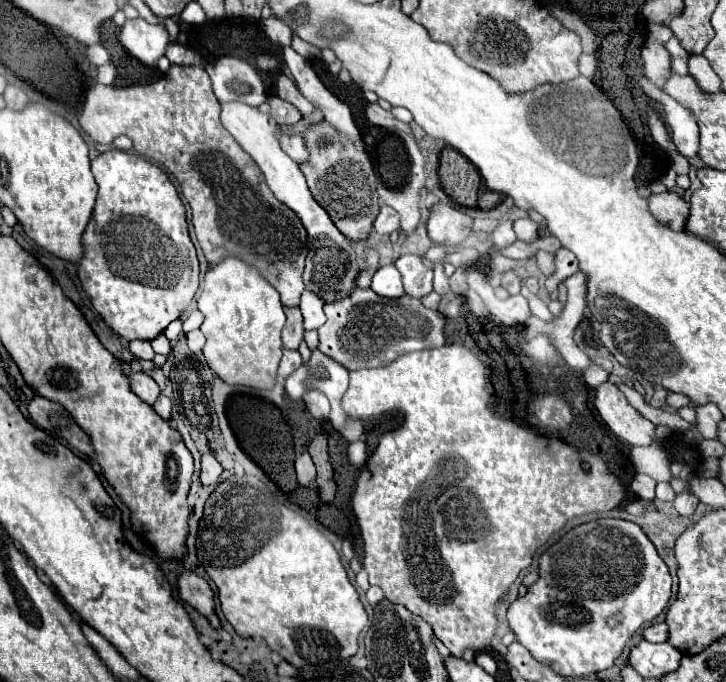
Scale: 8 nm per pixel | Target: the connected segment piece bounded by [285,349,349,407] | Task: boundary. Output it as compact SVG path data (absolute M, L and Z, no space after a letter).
M315 349L311 361L285 381L285 391L291 399L299 401L305 389L317 389L329 397L333 407L339 407L341 397L347 391L347 383L349 371Z

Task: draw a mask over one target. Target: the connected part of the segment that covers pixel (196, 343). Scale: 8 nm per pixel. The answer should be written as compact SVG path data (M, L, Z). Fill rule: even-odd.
M195 329L195 331L189 331L185 337L187 337L187 345L189 345L189 349L191 349L193 353L201 353L201 349L203 349L203 345L205 345L205 337L203 337L203 333L201 333L199 329Z

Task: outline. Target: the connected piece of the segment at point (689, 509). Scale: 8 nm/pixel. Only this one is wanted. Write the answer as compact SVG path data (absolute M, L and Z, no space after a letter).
M683 491L683 493L677 495L677 499L675 499L673 505L675 505L675 509L677 509L679 515L693 517L693 513L695 513L695 509L699 505L699 499L691 491Z

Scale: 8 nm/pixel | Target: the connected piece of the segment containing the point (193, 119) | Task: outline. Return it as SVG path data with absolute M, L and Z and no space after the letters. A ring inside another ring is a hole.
M171 65L167 75L151 85L135 85L123 89L105 87L99 83L93 85L87 91L83 111L79 115L79 125L95 143L111 143L115 137L127 135L133 141L133 149L141 157L157 161L177 177L183 197L191 207L195 235L209 267L215 267L225 257L237 257L253 265L265 277L265 281L279 291L283 305L297 307L299 297L305 289L301 275L307 257L307 231L303 229L297 215L275 199L257 163L239 147L231 133L227 133L227 129L221 125L219 113L221 105L213 95L207 71L195 65Z

